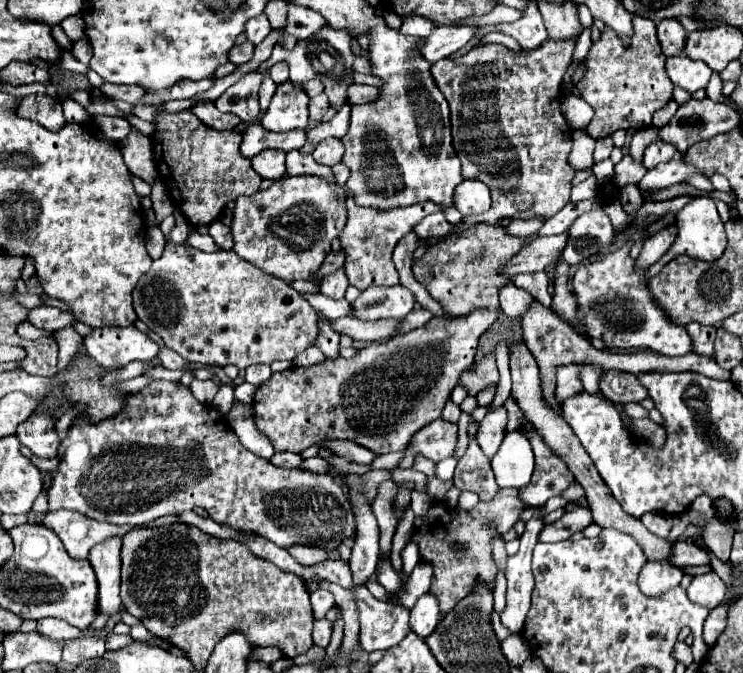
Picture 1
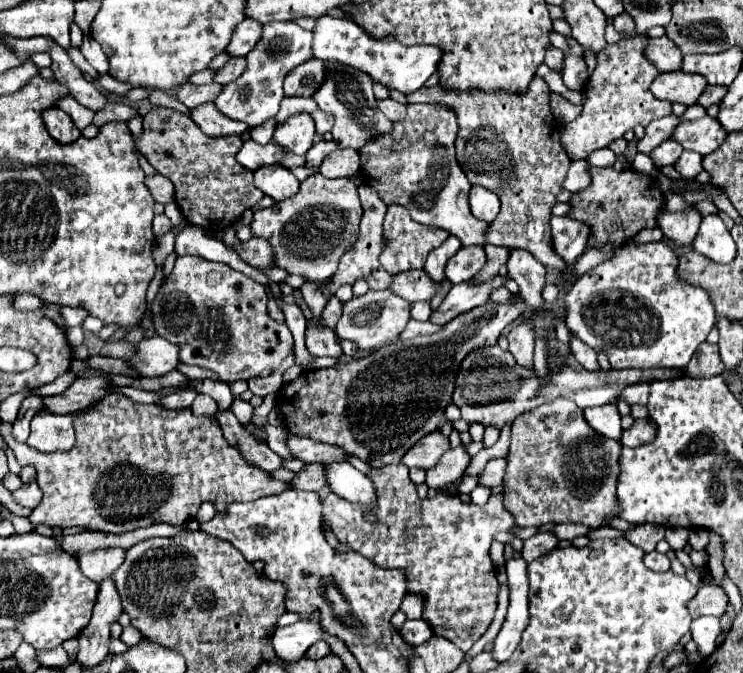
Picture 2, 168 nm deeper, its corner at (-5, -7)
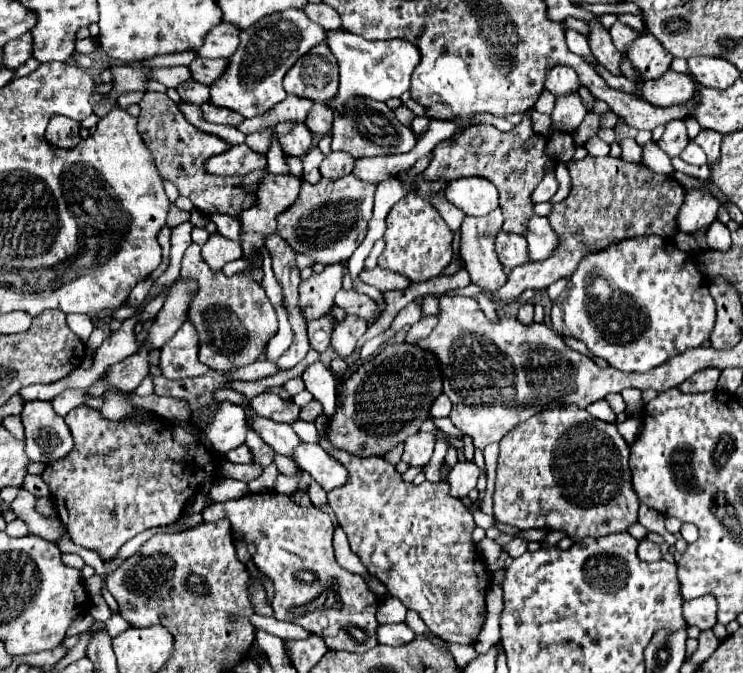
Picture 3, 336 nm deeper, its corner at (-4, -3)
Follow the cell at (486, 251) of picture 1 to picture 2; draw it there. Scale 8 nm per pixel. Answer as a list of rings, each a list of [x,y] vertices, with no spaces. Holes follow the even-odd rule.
[[[406,271],[396,277],[392,277],[392,289],[402,299],[414,303],[414,301],[430,301],[432,295],[440,289],[440,283],[432,283],[430,277],[424,271]]]

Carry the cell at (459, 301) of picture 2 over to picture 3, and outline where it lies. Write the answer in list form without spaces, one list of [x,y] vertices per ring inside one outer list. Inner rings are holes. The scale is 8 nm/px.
[[[437,313],[437,315],[423,315],[423,317],[421,317],[421,319],[419,319],[411,329],[409,329],[405,341],[415,343],[417,339],[427,337],[427,335],[431,333],[431,329],[433,329],[437,323],[439,323],[439,313]]]

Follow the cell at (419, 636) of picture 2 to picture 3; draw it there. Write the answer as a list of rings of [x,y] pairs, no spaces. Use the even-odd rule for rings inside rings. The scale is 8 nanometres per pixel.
[[[407,623],[379,625],[379,643],[383,645],[403,645],[411,639],[415,639],[415,633]]]

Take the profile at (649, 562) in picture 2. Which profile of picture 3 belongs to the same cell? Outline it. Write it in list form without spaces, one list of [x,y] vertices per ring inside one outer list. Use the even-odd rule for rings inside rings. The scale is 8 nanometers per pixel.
[[[641,541],[639,543],[639,549],[637,549],[637,555],[641,561],[661,561],[661,549],[657,543],[649,543],[649,541]]]

